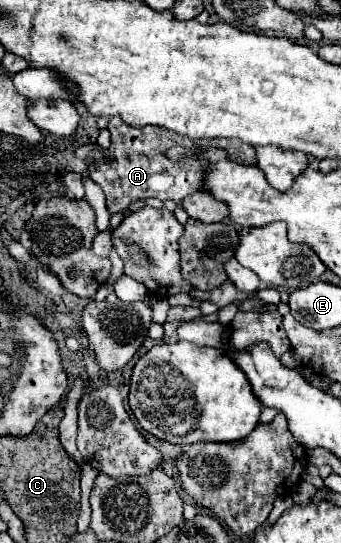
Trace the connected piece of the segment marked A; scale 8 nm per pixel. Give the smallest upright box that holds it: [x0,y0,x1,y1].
[88,117,234,215]

